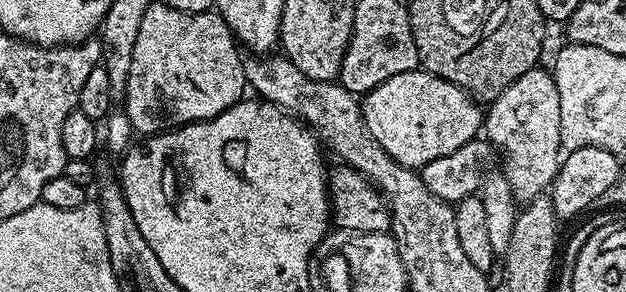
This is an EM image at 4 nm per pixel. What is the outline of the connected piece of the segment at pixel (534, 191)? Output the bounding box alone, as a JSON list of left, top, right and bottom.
[485,67,564,203]

